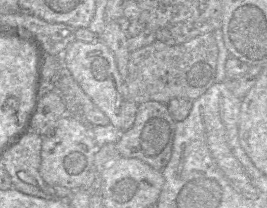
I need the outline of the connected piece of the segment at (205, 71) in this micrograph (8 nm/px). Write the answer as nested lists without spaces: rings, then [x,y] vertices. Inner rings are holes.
[[[213,32],[179,45],[156,40],[130,54],[126,78],[127,100],[137,105],[148,101],[168,104],[174,98],[194,101],[216,83],[217,57],[218,47]]]

